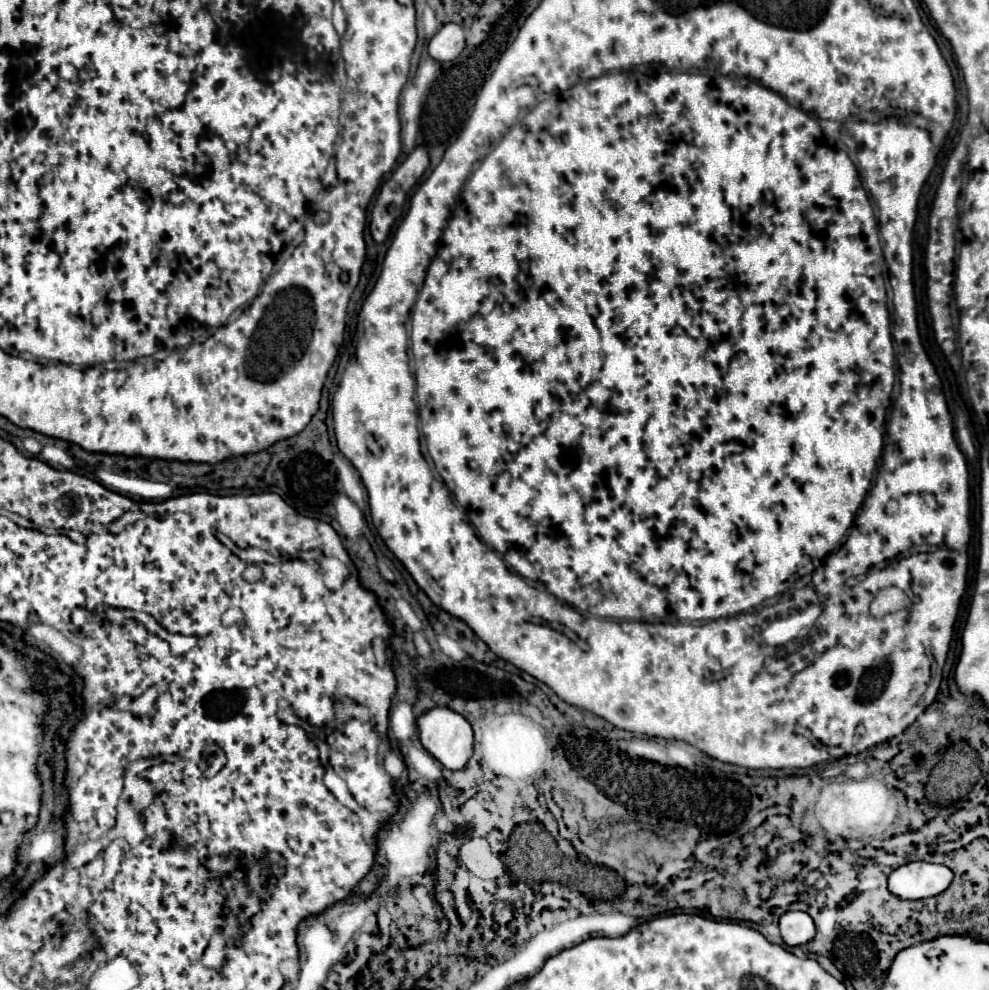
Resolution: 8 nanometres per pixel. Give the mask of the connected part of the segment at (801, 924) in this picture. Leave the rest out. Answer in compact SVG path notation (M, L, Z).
M785 912L781 916L781 936L787 946L799 946L815 936L813 918L805 912Z

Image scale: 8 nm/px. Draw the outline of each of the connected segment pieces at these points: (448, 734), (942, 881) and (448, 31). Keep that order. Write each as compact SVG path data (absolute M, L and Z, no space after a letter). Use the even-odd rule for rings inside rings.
M433 706L431 710L423 712L417 718L417 730L419 730L419 742L423 744L423 748L431 756L435 756L445 768L449 770L465 768L465 764L473 754L473 730L465 716L445 706Z
M909 862L889 874L889 892L903 900L937 896L949 888L953 872L943 864Z
M445 24L429 42L427 52L437 62L449 62L455 60L461 50L465 48L465 36L463 28L459 24Z

